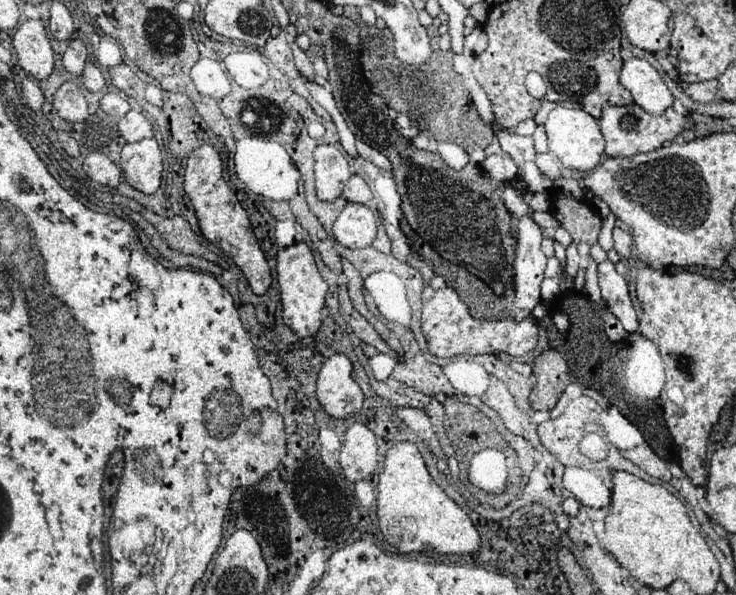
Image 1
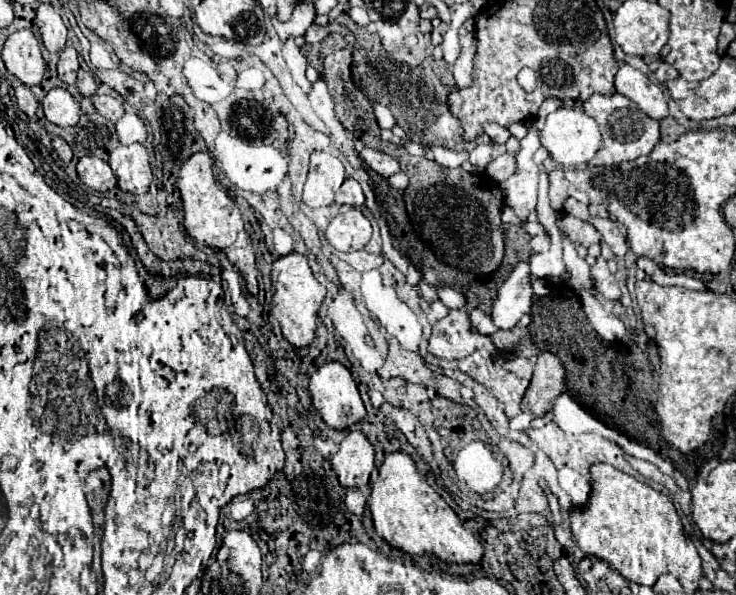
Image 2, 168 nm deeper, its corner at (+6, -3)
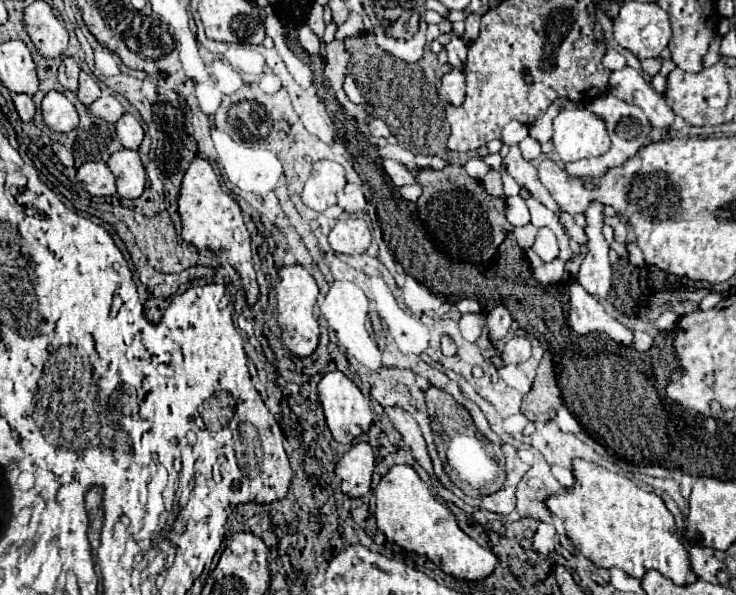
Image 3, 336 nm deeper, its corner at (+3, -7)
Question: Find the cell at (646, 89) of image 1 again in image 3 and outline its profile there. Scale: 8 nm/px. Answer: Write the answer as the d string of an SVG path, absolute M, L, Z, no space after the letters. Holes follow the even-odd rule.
M625 66L623 70L611 72L609 92L623 102L639 106L653 128L669 128L673 124L673 110L667 106L665 98L641 78L637 70Z

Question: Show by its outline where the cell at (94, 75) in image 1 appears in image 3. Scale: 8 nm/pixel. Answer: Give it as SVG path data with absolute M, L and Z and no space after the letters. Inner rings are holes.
M81 72L79 74L79 90L77 90L77 96L79 96L79 100L85 106L89 106L93 100L97 100L101 96L101 88L97 86L97 82L87 72Z

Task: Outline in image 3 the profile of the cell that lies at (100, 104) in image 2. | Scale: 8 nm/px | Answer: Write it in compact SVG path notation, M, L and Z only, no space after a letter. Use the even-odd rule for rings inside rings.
M103 94L101 98L97 98L91 106L91 112L97 116L97 118L103 118L105 122L117 122L121 116L123 116L123 112L125 112L125 108L117 102L117 98L115 96L111 96L111 94Z

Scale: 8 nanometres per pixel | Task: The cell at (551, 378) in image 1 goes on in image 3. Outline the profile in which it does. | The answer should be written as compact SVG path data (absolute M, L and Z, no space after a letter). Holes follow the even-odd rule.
M545 352L545 356L541 358L541 364L539 364L533 388L523 398L521 412L529 420L549 422L549 420L555 418L555 412L561 404L563 402L561 402L561 392L559 392L557 382L555 382L553 360L551 360L551 354Z

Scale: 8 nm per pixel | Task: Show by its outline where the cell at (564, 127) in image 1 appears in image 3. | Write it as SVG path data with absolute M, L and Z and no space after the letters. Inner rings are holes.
M585 108L563 110L553 120L553 130L555 152L563 162L601 156L611 146L605 120Z

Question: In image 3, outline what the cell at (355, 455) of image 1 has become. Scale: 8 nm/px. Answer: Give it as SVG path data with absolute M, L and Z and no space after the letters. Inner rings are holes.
M357 442L335 466L335 476L341 480L341 492L349 498L361 498L371 492L371 474L375 456L367 442Z

